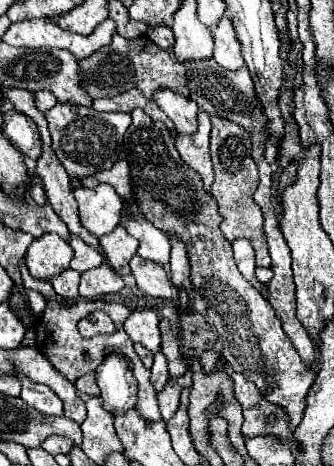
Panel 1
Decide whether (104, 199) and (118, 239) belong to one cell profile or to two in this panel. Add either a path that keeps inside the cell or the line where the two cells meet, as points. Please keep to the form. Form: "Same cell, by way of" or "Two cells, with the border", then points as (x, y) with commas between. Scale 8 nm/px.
Two cells, with the border (99, 238), (109, 235), (121, 224)

